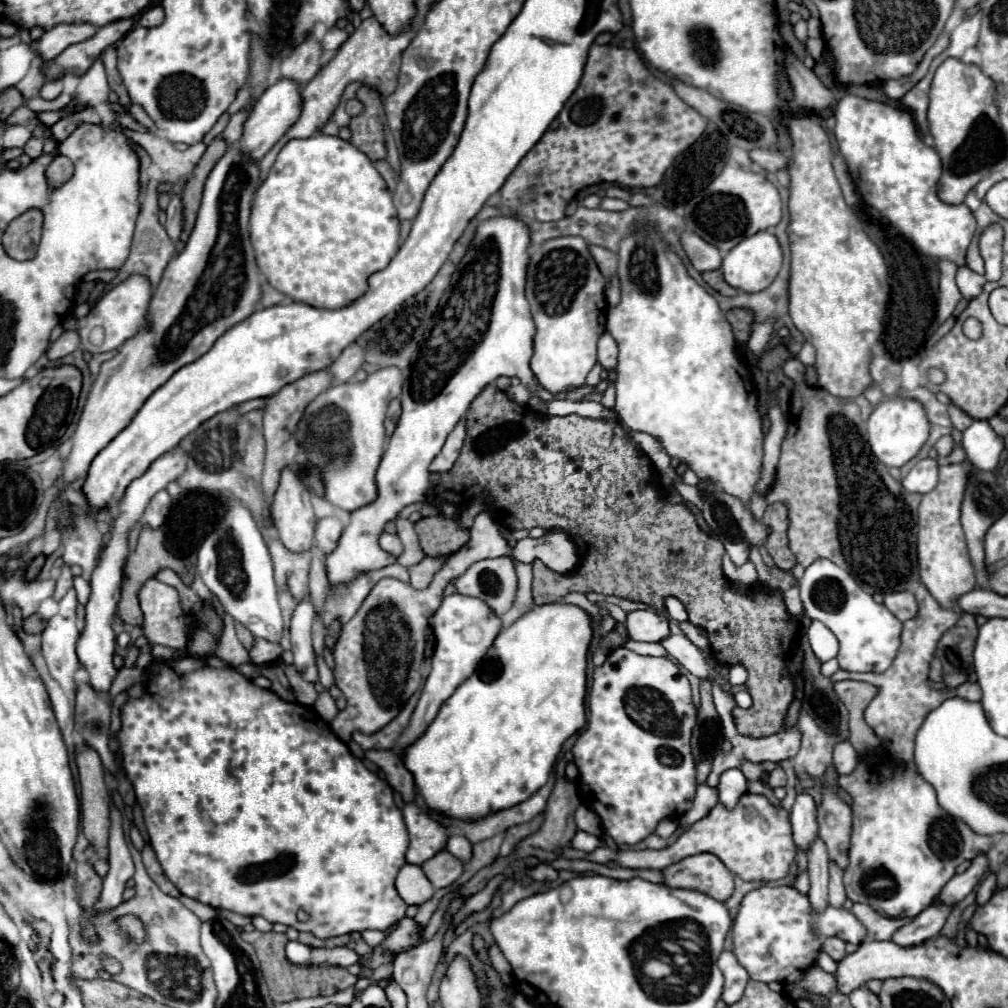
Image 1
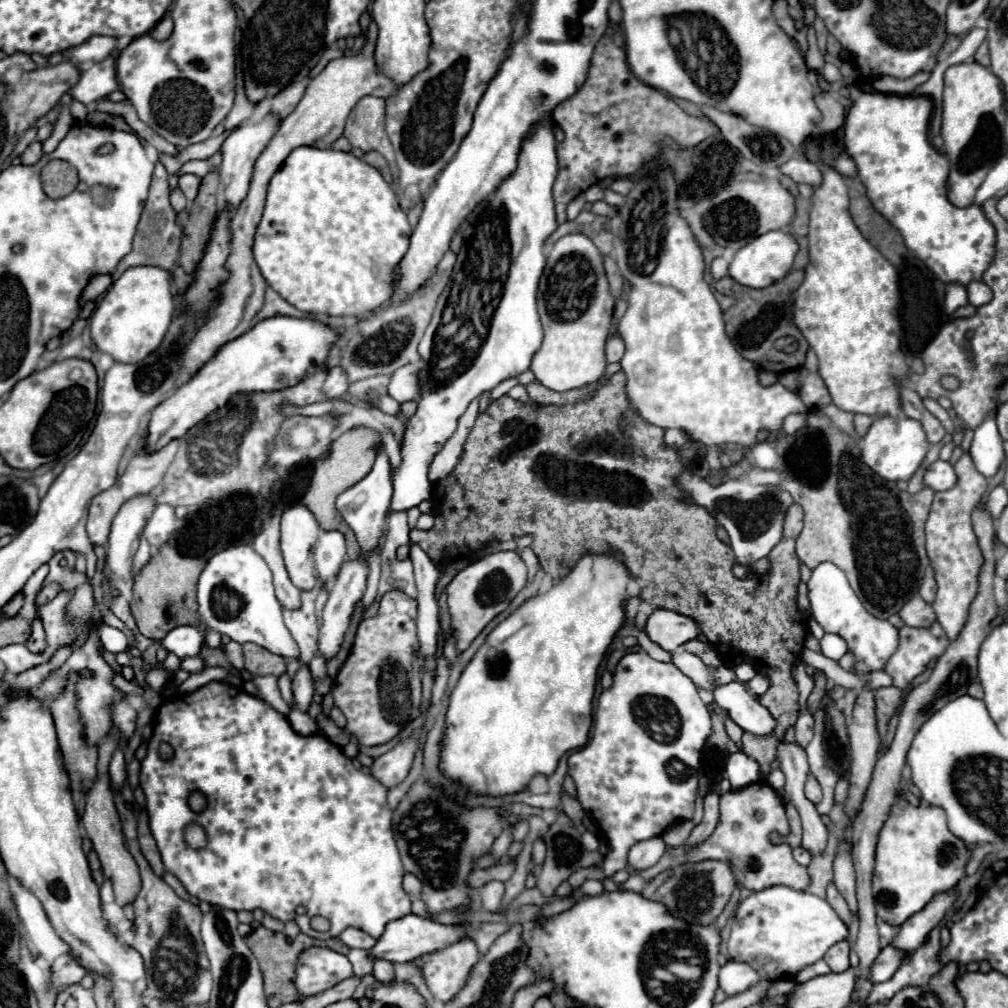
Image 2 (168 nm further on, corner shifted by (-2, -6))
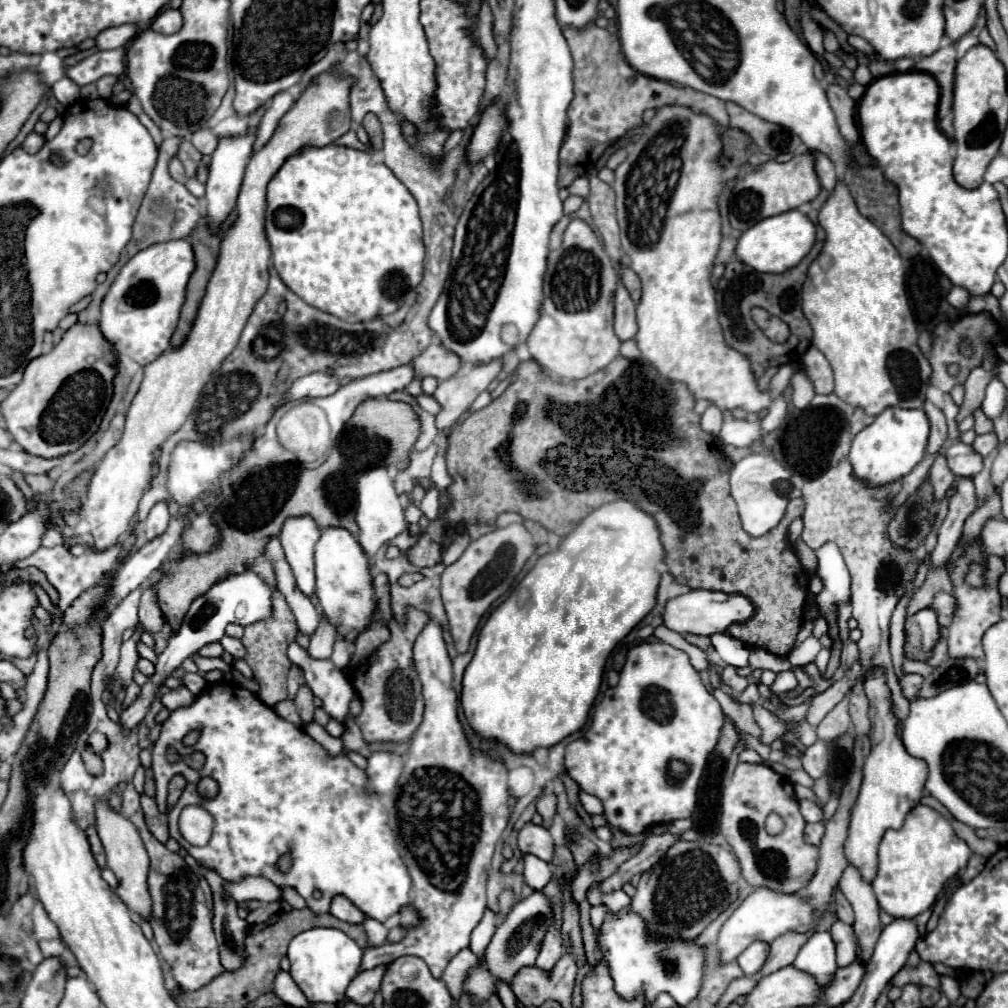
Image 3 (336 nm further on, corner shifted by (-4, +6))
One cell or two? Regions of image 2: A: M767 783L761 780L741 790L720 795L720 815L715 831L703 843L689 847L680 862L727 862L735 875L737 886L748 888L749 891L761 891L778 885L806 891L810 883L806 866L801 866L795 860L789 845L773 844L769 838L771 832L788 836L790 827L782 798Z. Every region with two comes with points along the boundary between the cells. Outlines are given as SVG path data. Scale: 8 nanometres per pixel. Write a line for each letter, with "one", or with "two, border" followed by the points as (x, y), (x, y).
A: one

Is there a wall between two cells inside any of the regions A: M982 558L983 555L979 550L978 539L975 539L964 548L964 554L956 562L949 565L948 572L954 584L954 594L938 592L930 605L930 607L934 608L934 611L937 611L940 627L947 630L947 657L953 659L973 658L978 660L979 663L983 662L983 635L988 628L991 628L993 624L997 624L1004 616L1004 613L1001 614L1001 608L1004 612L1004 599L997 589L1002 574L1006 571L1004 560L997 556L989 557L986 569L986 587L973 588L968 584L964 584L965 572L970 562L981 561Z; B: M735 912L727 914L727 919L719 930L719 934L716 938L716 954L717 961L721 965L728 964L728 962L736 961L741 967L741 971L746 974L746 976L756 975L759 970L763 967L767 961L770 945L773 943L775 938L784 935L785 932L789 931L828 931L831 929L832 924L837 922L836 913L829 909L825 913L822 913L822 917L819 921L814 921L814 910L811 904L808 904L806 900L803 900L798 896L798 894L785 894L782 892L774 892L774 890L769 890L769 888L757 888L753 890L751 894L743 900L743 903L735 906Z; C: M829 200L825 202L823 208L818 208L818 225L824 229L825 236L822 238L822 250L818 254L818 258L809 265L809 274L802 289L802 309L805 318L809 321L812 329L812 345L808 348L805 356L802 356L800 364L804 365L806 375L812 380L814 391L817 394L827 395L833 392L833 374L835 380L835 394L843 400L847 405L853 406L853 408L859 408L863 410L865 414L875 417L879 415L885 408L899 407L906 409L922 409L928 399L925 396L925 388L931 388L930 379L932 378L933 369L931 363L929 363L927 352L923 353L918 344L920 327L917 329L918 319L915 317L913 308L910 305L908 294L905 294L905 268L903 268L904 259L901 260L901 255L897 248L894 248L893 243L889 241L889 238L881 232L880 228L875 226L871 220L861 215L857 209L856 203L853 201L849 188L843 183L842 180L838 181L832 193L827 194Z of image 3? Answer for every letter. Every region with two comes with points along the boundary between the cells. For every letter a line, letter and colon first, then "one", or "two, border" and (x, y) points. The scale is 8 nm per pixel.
A: two, border (952, 594), (956, 600), (956, 607), (947, 630)
B: two, border (770, 944), (762, 940), (753, 941), (736, 960)
C: two, border (813, 346), (828, 361), (833, 373)

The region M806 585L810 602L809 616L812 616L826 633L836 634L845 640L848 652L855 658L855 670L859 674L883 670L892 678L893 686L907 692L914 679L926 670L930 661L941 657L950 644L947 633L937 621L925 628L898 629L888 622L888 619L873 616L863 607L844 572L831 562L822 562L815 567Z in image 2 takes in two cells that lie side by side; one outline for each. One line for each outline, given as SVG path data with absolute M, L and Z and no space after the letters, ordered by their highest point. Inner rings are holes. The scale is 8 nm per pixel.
M822 562L819 566L815 567L806 585L808 589L808 600L810 602L809 616L812 616L826 633L836 634L845 640L848 652L855 658L855 670L859 674L883 670L887 661L899 646L899 629L893 626L891 622L888 622L888 619L879 619L869 613L863 607L863 603L859 600L856 592L851 588L844 572L831 562Z
M937 621L925 628L902 627L899 646L883 671L892 678L893 686L907 692L914 679L926 670L932 659L941 657L949 644L947 633Z

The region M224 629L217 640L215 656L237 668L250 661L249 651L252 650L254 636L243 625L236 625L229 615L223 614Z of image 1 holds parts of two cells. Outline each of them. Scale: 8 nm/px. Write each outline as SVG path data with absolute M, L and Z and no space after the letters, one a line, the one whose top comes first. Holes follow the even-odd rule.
M223 614L224 629L221 637L217 640L215 656L229 664L233 668L237 668L250 661L249 651L237 639L236 623L232 621L229 615Z
M236 625L235 629L239 642L241 642L241 644L244 646L245 649L247 649L247 651L251 651L254 641L253 634L251 634L251 632L243 625Z

